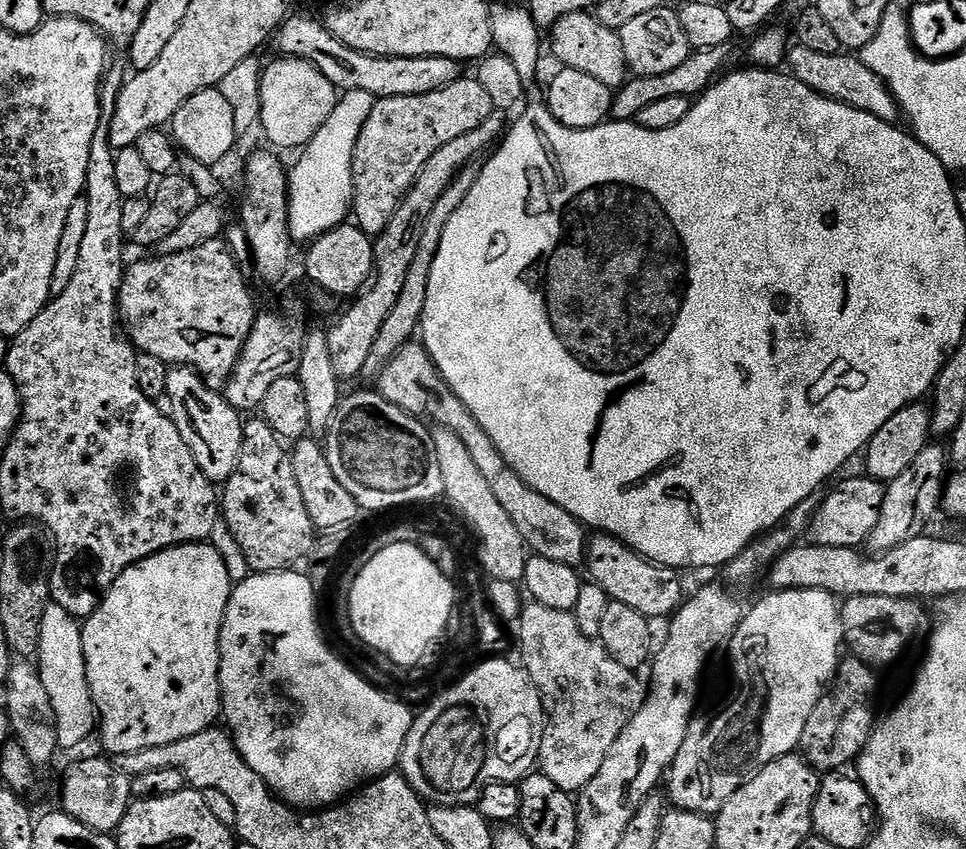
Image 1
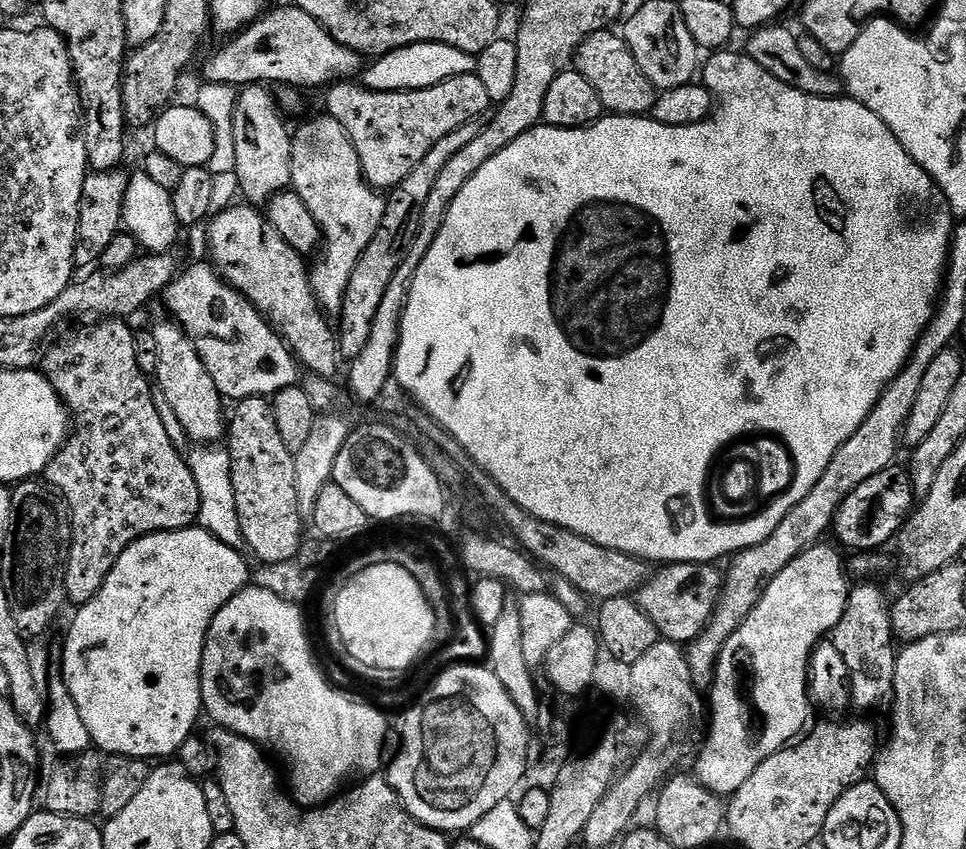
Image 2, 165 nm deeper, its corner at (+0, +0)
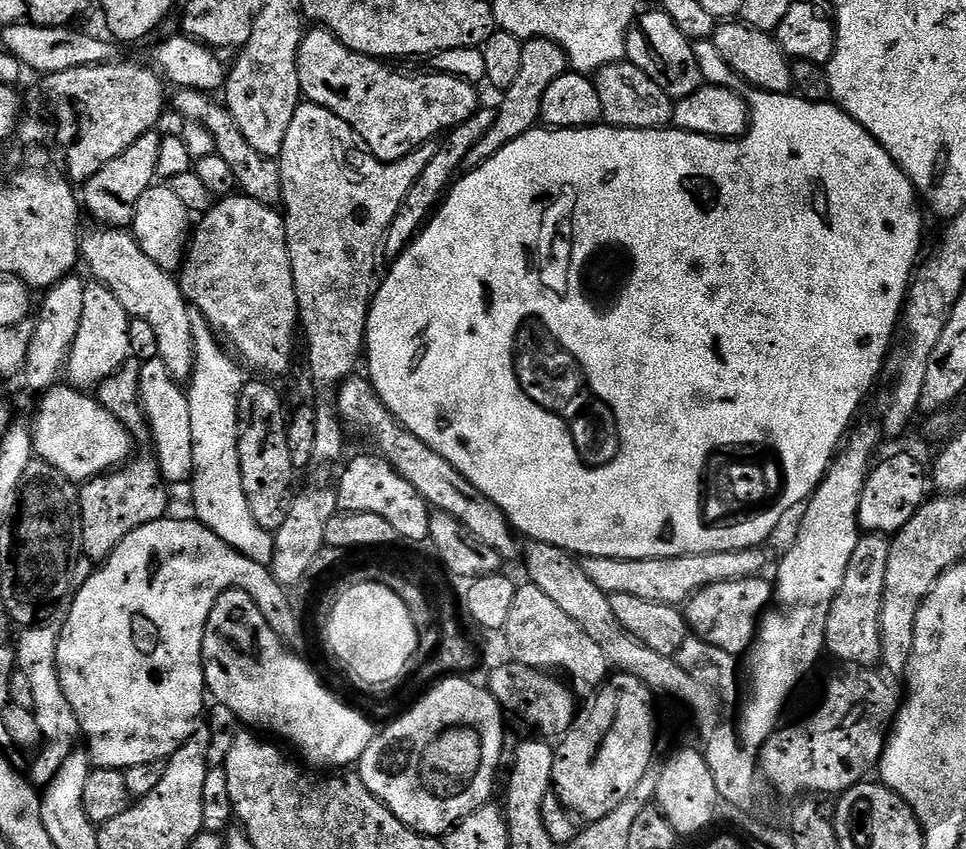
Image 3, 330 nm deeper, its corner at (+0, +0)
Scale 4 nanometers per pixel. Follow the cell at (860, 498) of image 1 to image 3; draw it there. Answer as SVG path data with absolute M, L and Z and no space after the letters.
M904 452L878 464L869 471L864 483L862 502L858 506L858 520L865 533L895 534L903 530L906 522L910 522L910 518L914 518L916 511L924 505L930 492L930 476L926 468L924 472L923 466Z

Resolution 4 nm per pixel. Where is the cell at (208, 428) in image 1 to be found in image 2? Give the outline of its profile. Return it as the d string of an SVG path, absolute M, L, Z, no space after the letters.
M175 322L167 323L155 325L151 329L158 342L158 370L154 377L155 383L182 422L189 441L196 446L215 445L226 436L225 401L218 386L214 386L214 378L210 378L198 350L192 345L183 328Z

